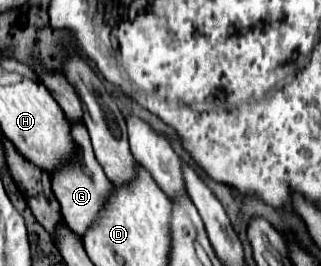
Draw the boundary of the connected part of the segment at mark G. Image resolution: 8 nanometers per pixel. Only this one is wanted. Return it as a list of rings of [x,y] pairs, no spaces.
[[[71,124],[73,130],[73,138],[77,142],[77,158],[73,164],[63,164],[63,168],[55,174],[51,174],[51,184],[55,190],[55,196],[61,204],[63,210],[63,218],[65,224],[77,234],[77,236],[85,236],[87,230],[97,222],[103,206],[107,204],[107,198],[111,196],[111,182],[107,180],[107,176],[103,174],[99,162],[95,160],[93,148],[91,148],[91,140],[89,134],[85,130],[83,124]]]

